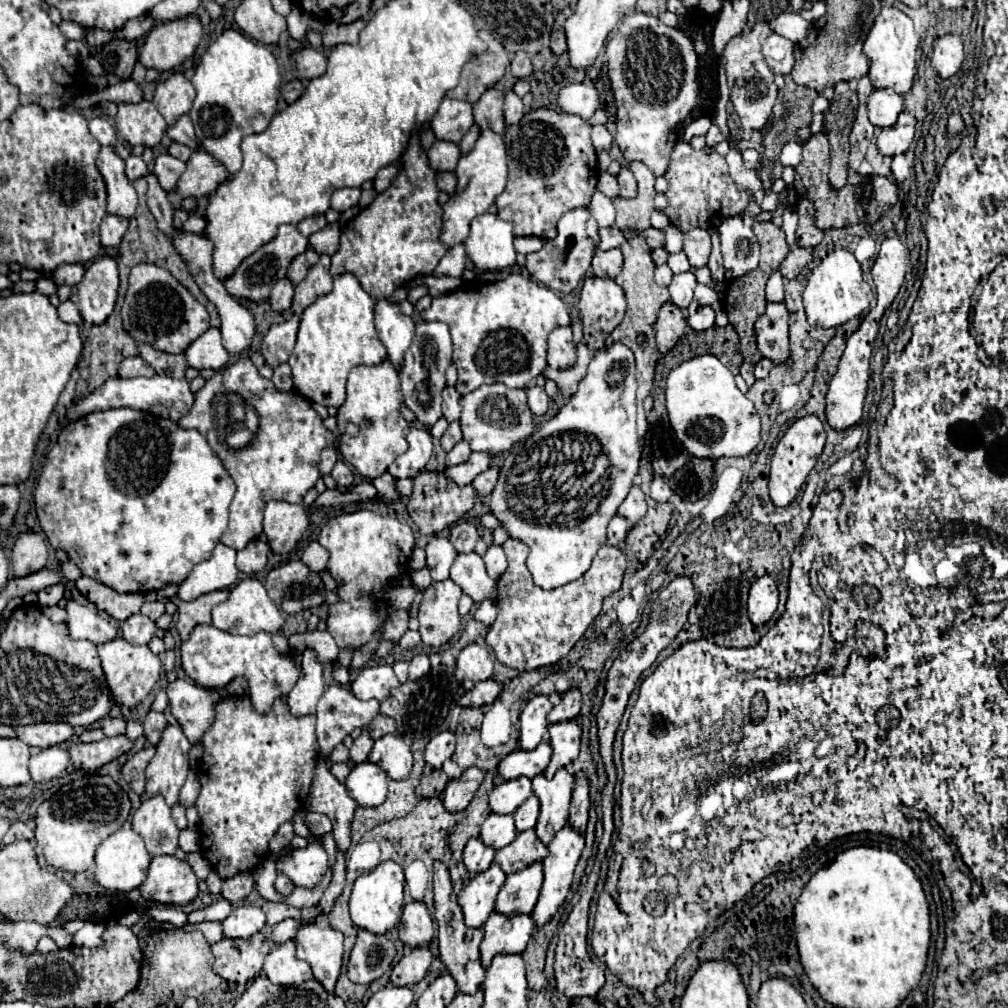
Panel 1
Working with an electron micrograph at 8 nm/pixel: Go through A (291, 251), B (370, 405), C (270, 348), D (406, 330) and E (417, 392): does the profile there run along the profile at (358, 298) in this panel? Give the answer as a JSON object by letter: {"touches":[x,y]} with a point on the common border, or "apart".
{"A":"apart","B":{"touches":[349,372]},"C":{"touches":[295,340]},"D":{"touches":[377,330]},"E":"apart"}

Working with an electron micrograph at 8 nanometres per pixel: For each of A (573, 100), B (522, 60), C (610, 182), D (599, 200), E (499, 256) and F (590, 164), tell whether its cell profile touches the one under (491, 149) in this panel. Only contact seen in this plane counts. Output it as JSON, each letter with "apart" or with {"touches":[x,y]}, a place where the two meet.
{"A":"apart","B":"apart","C":"apart","D":"apart","E":{"touches":[471,222]},"F":{"touches":[507,168]}}

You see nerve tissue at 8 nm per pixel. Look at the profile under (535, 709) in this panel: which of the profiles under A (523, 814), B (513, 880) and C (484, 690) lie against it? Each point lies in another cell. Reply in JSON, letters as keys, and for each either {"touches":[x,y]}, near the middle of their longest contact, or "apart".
{"A":"apart","B":"apart","C":"apart"}

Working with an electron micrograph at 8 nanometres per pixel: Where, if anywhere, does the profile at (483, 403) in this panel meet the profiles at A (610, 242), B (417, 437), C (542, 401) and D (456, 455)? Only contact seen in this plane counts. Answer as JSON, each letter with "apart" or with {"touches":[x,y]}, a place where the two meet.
{"A":"apart","B":"apart","C":{"touches":[528,405]},"D":{"touches":[469,443]}}

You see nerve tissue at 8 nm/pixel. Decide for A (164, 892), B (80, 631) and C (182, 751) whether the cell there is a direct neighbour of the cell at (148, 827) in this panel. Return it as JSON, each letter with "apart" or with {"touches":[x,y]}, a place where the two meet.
{"A":{"touches":[163,854]},"B":"apart","C":{"touches":[161,795]}}

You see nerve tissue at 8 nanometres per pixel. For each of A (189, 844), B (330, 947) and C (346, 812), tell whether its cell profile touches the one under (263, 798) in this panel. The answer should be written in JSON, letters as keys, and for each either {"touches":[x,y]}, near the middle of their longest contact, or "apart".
{"A":{"touches":[198,841]},"B":"apart","C":{"touches":[311,783]}}

